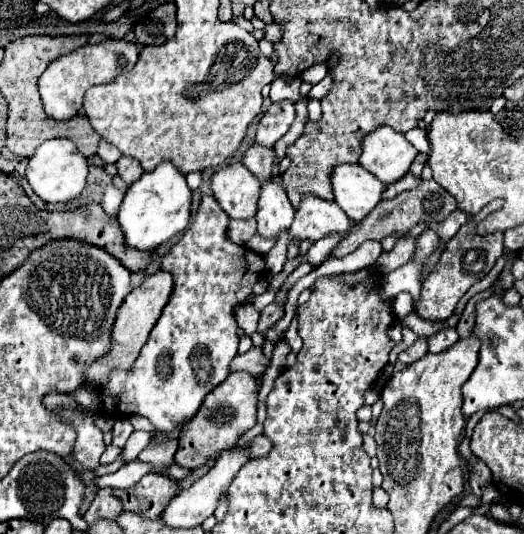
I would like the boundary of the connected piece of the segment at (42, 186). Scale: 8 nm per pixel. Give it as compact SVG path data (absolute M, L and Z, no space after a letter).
M68 139L44 141L36 149L34 157L26 167L26 181L44 203L66 203L76 199L86 185L86 175L88 175L88 161Z

